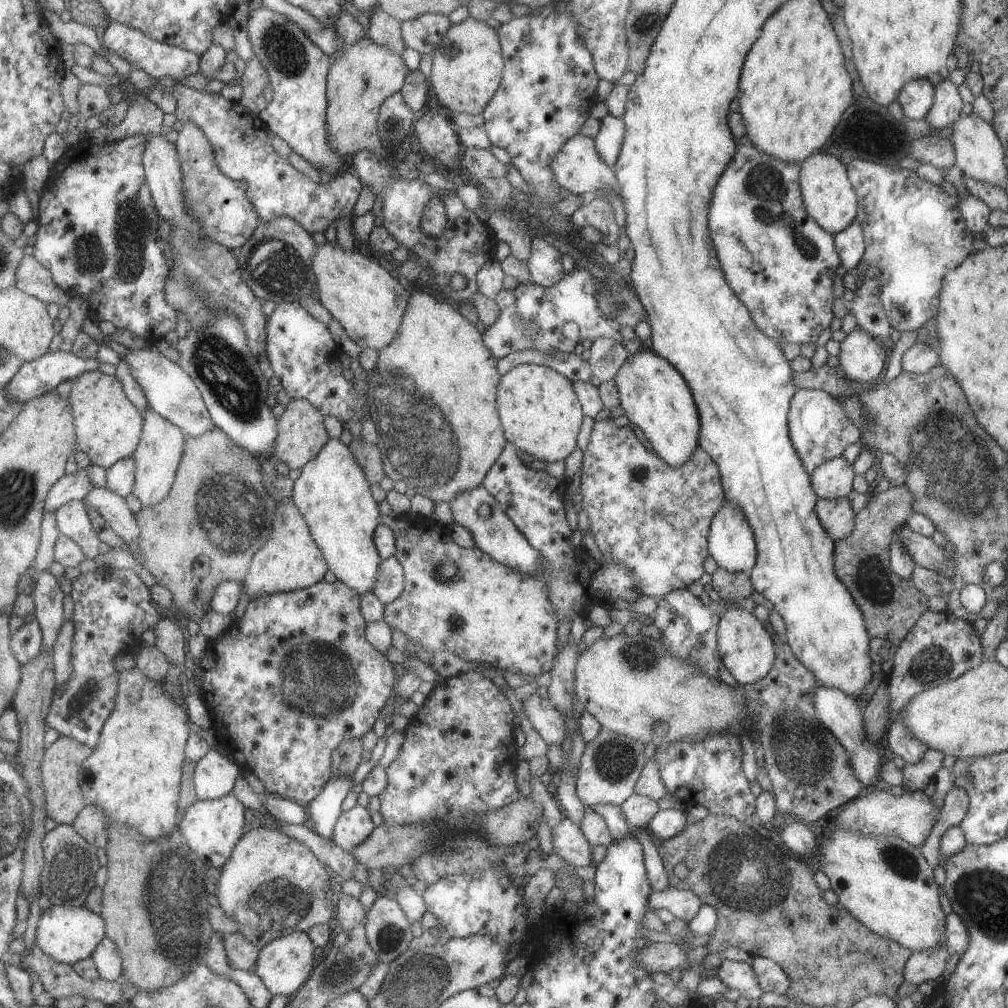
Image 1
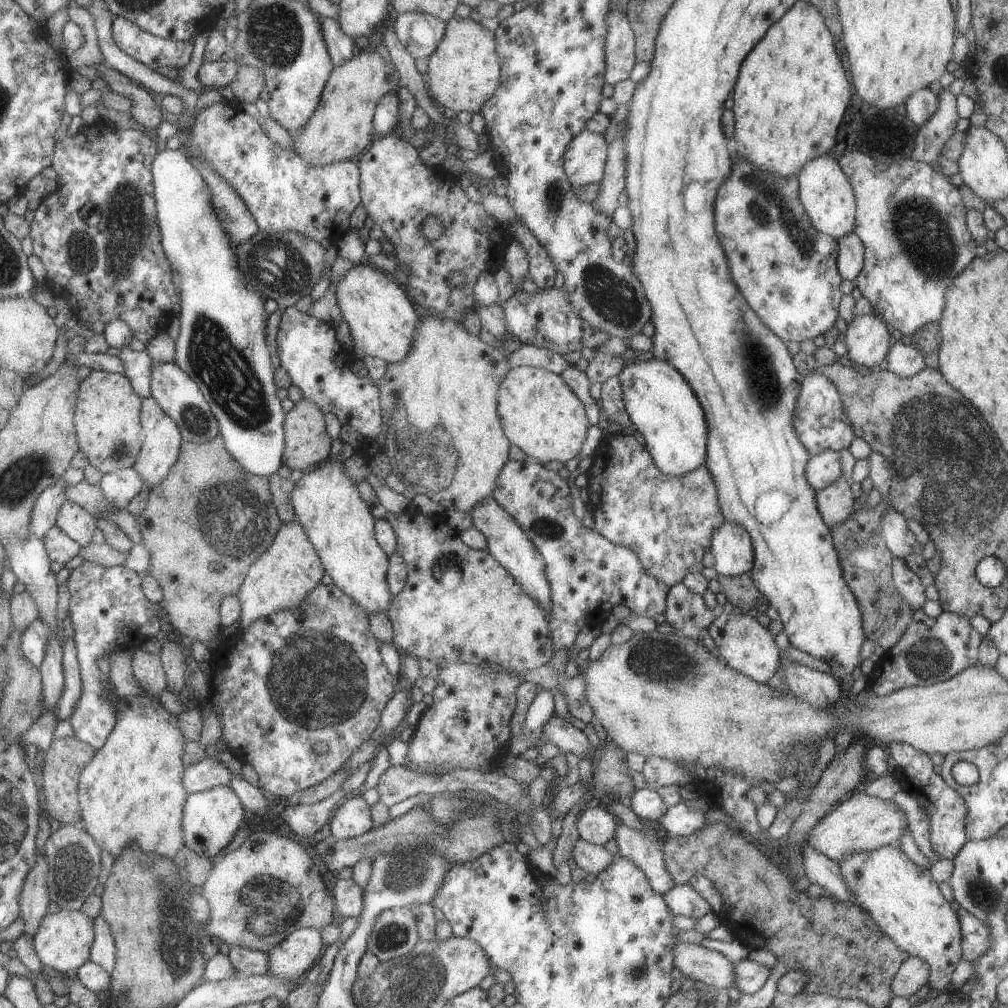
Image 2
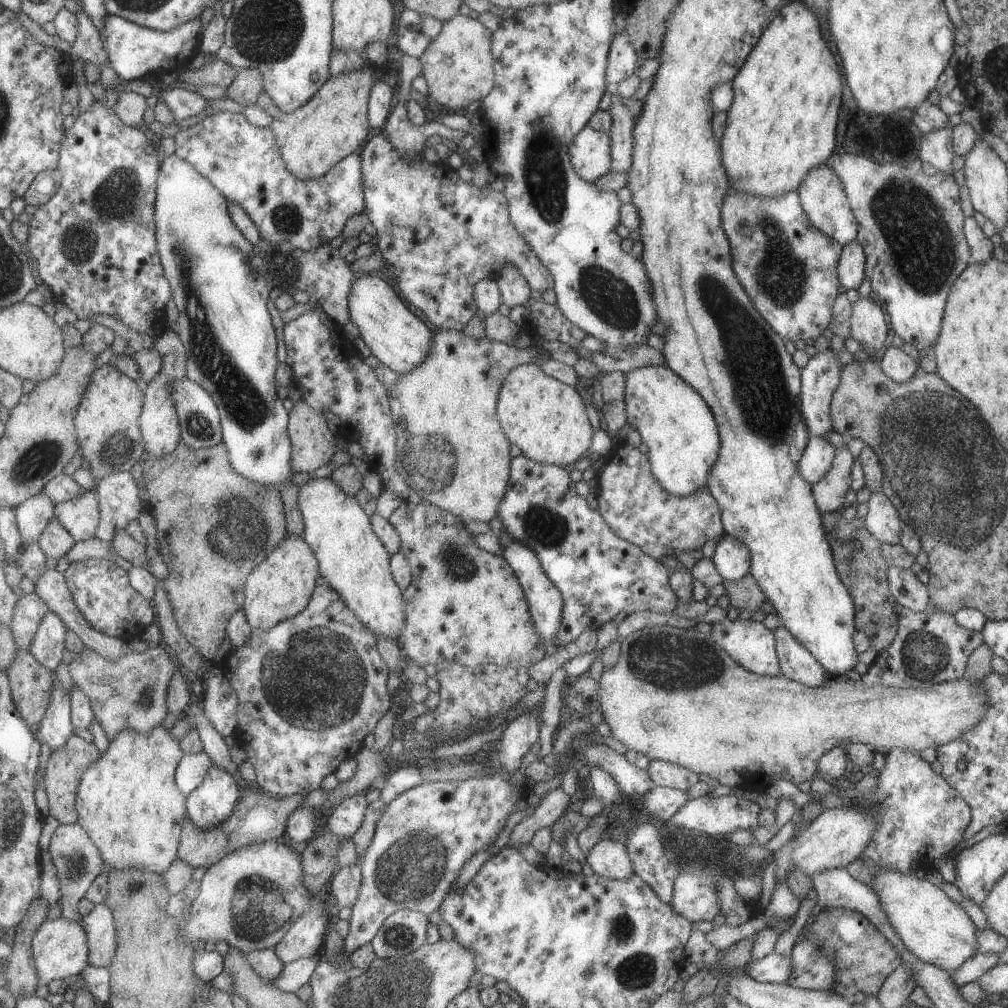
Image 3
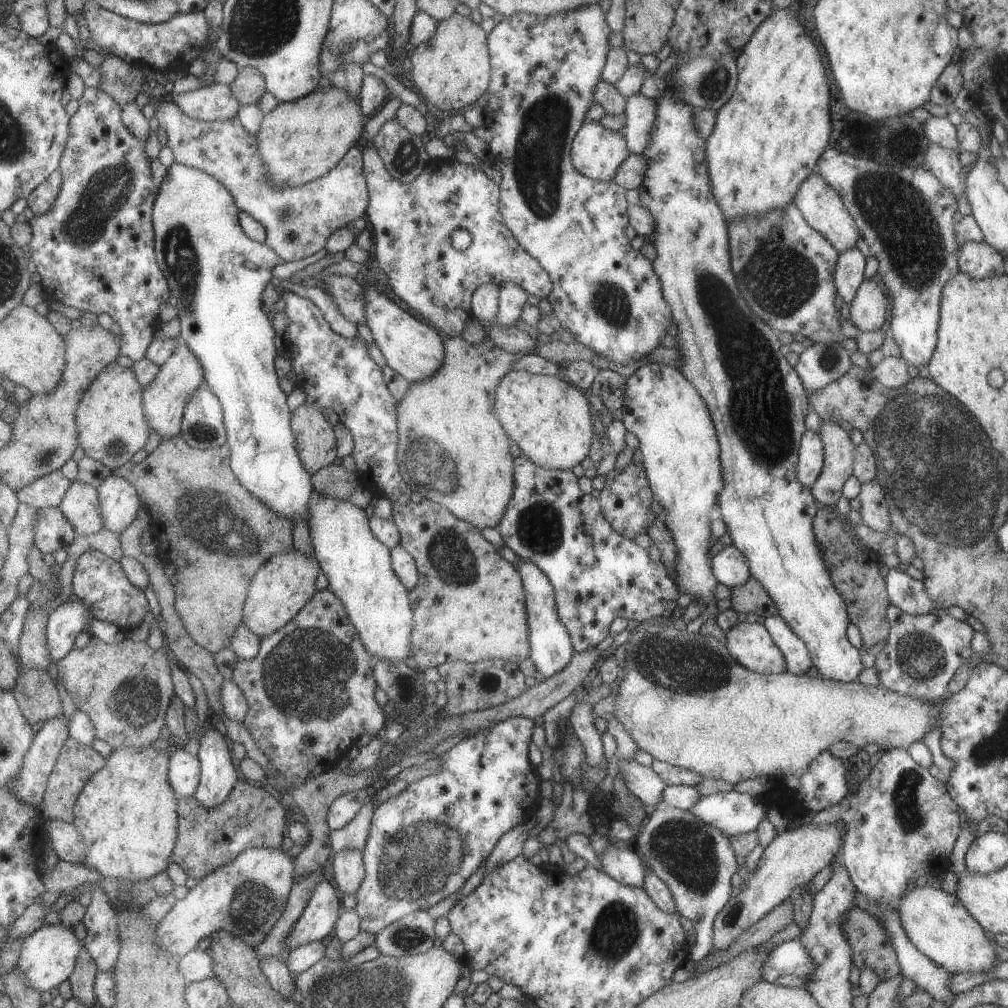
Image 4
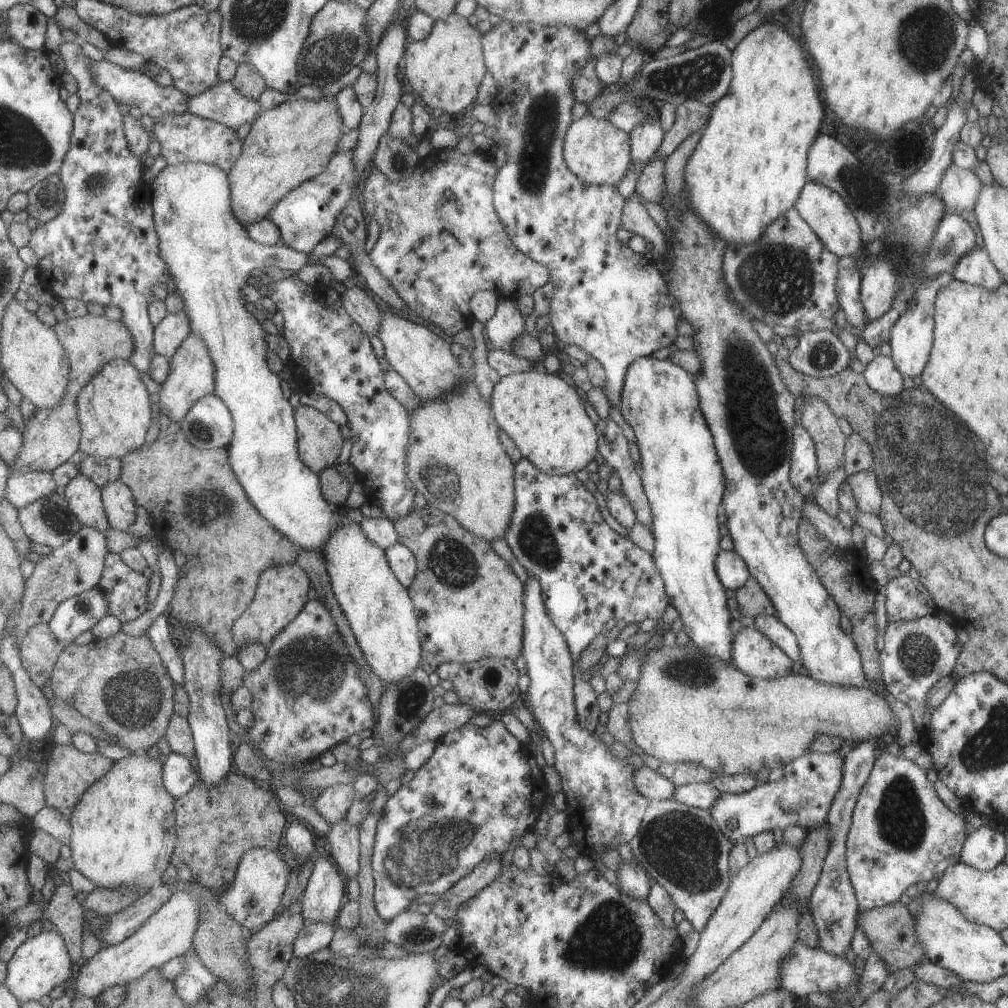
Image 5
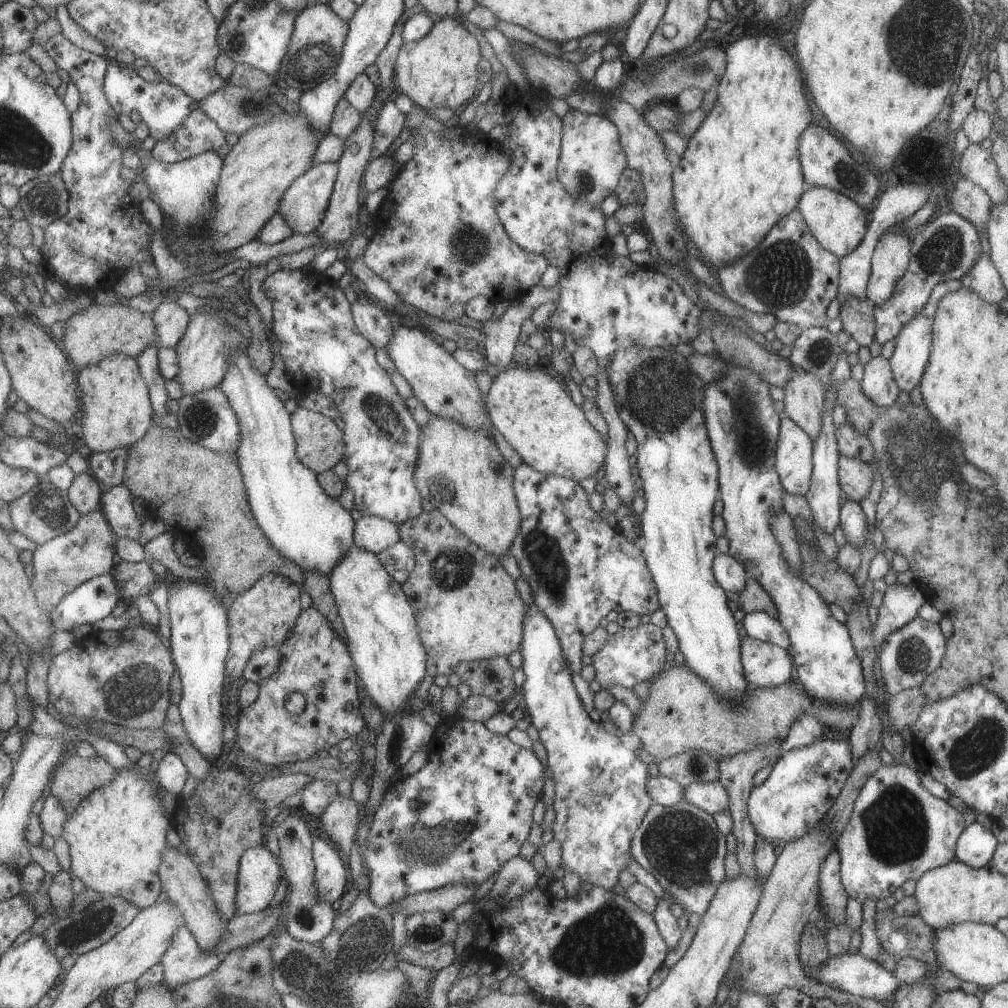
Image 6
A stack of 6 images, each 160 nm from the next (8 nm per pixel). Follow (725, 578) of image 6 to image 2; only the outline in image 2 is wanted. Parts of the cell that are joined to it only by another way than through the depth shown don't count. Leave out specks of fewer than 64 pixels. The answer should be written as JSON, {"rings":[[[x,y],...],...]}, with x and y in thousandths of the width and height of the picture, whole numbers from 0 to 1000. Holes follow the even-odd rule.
{"rings":[[[718,516],[705,529],[703,547],[708,554],[706,564],[712,570],[731,571],[745,565],[746,538],[735,521]]]}

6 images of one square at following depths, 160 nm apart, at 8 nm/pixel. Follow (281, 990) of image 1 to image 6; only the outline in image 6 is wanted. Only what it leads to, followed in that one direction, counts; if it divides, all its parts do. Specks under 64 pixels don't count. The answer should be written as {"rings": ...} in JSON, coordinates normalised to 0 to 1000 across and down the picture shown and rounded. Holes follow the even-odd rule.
{"rings":[[[313,831],[311,834],[311,852],[313,859],[313,879],[316,891],[328,898],[334,897],[344,877],[344,861],[336,849],[336,840]]]}

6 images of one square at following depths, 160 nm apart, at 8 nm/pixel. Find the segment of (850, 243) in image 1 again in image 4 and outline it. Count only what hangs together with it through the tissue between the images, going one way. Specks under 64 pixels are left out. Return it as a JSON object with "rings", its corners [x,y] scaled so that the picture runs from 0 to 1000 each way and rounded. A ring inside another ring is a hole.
{"rings":[[[849,244],[831,251],[826,280],[835,300],[842,302],[852,283],[858,278],[856,276],[858,257]]]}

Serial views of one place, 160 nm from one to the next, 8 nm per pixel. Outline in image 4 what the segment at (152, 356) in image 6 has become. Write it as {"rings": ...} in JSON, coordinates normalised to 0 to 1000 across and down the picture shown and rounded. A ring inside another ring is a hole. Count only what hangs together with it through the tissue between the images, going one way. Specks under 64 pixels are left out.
{"rings":[[[84,87],[79,97],[79,108],[73,116],[69,116],[70,133],[66,142],[61,163],[63,182],[52,205],[42,213],[34,214],[29,220],[33,225],[33,238],[29,243],[31,248],[31,260],[33,268],[41,274],[43,290],[51,298],[57,298],[67,305],[74,305],[79,309],[100,312],[105,310],[118,323],[120,323],[120,353],[126,353],[132,359],[142,357],[145,354],[150,340],[154,337],[154,327],[159,323],[158,310],[160,310],[160,296],[170,296],[171,288],[162,270],[161,264],[157,261],[155,253],[155,230],[152,228],[152,204],[157,198],[159,185],[156,185],[152,171],[150,171],[150,157],[144,151],[144,140],[140,139],[131,129],[126,127],[121,118],[121,107],[118,102],[106,90],[100,87]]]}

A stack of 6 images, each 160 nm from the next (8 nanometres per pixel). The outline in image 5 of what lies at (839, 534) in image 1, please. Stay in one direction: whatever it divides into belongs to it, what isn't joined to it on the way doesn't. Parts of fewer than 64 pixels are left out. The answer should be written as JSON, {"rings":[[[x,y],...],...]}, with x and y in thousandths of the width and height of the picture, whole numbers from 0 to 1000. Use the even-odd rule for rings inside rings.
{"rings":[[[801,394],[795,397],[798,403],[795,405],[793,421],[804,431],[810,446],[812,464],[812,476],[817,477],[829,464],[835,464],[837,457],[837,440],[839,433],[834,429],[830,421],[830,414],[824,409],[819,399],[809,394]]]}

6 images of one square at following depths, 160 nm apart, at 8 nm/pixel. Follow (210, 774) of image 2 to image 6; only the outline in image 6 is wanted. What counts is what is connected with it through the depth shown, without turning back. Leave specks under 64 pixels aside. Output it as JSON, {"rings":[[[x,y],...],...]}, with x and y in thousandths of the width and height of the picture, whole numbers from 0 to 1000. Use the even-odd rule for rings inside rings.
{"rings":[[[166,746],[159,754],[155,769],[164,785],[174,787],[178,792],[188,774],[188,764],[185,756],[174,746]]]}

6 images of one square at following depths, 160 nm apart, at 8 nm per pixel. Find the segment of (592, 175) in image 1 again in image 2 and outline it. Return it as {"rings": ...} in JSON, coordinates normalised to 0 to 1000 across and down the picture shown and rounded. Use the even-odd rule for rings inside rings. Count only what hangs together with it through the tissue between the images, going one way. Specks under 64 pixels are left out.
{"rings":[[[582,128],[573,131],[559,152],[558,167],[567,186],[593,183],[599,172],[601,139]]]}

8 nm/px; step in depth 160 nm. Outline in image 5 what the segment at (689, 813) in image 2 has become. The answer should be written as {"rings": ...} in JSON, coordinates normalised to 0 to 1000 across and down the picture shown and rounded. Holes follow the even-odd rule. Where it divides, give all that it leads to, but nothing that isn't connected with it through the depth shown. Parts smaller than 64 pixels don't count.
{"rings":[[[801,745],[777,760],[777,770],[772,775],[749,779],[736,787],[713,787],[703,803],[715,827],[724,834],[737,833],[770,821],[794,819],[799,825],[807,824],[818,816],[826,791],[835,775],[837,754],[830,747]]]}

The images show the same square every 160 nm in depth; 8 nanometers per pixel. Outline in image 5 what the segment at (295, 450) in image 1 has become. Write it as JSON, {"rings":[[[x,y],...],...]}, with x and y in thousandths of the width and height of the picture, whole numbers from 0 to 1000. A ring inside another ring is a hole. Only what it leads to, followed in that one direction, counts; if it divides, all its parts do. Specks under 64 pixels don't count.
{"rings":[[[298,401],[292,412],[296,451],[300,458],[313,469],[330,462],[340,438],[334,421],[305,402]]]}

